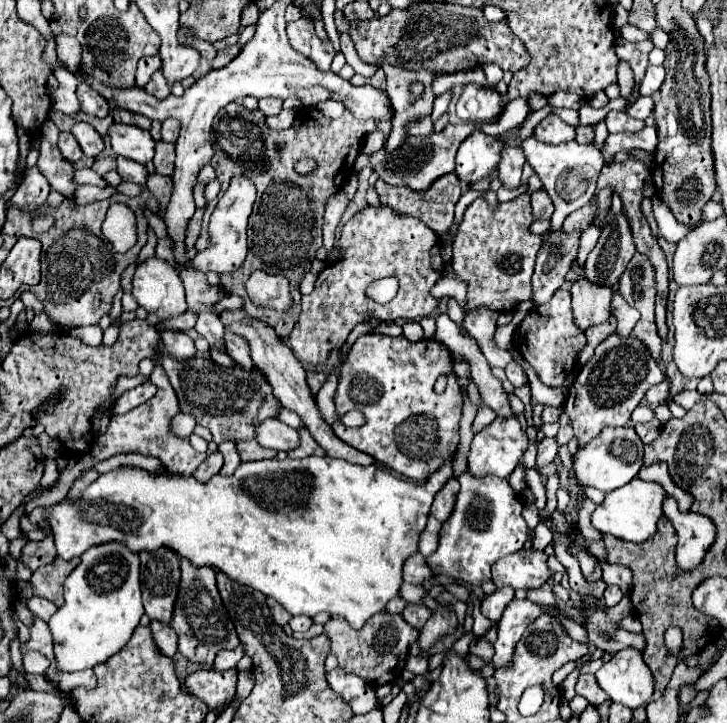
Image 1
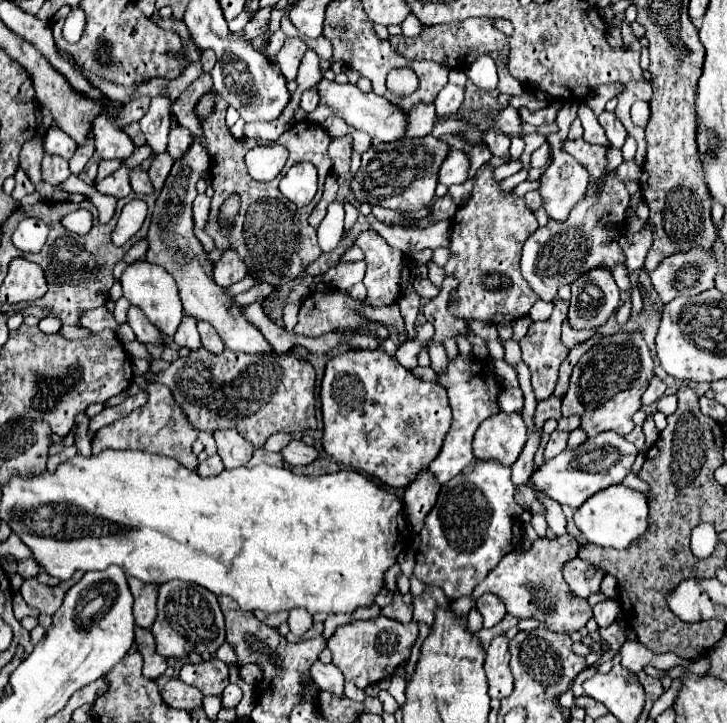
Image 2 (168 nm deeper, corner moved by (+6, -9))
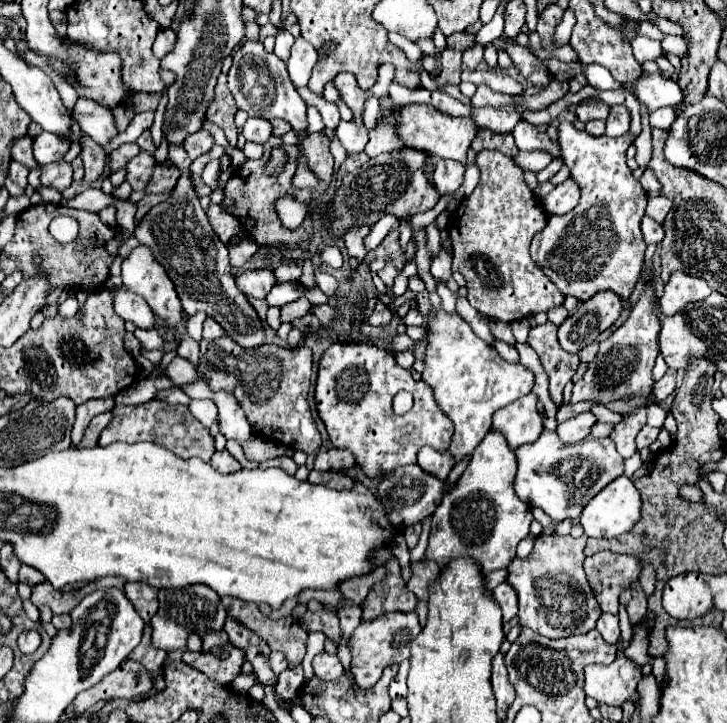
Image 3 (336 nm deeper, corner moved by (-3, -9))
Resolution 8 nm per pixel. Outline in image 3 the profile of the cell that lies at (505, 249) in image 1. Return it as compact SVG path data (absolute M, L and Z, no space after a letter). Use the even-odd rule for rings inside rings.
M482 150L476 158L476 164L480 166L482 172L480 184L470 196L466 196L460 202L458 210L452 212L448 222L448 232L454 250L452 270L464 274L468 288L468 302L486 318L502 320L502 322L514 322L538 312L548 312L554 306L560 306L564 302L564 296L550 282L550 278L532 262L528 252L532 236L546 226L548 218L544 208L528 188L524 180L524 170L510 156L498 150Z

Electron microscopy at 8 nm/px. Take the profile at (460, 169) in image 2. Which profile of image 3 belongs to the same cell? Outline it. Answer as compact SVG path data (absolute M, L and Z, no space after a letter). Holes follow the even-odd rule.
M438 160L436 170L434 170L434 176L432 176L436 190L440 194L458 190L462 186L464 172L466 172L466 168L458 160Z

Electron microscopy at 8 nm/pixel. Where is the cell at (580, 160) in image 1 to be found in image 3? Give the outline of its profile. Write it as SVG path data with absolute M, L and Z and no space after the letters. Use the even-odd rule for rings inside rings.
M568 178L566 182L558 184L546 198L544 198L544 208L550 214L566 214L574 210L580 202L580 188L574 178Z

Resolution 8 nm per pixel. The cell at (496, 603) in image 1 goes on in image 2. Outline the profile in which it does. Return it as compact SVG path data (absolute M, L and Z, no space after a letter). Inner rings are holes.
M483 594L477 600L477 610L483 616L483 628L493 628L507 614L505 612L505 604L497 596L493 596L493 594Z

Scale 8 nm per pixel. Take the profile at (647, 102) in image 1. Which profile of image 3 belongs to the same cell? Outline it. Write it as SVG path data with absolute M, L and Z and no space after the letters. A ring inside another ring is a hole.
M658 108L658 110L654 110L654 112L650 114L650 124L652 124L652 128L668 130L668 128L672 126L674 118L676 118L674 108Z

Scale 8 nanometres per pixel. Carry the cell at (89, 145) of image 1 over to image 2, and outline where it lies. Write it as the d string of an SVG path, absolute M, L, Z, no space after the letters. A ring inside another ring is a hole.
M51 126L43 138L43 152L45 154L55 154L61 158L71 158L73 152L77 150L77 144L57 126Z

